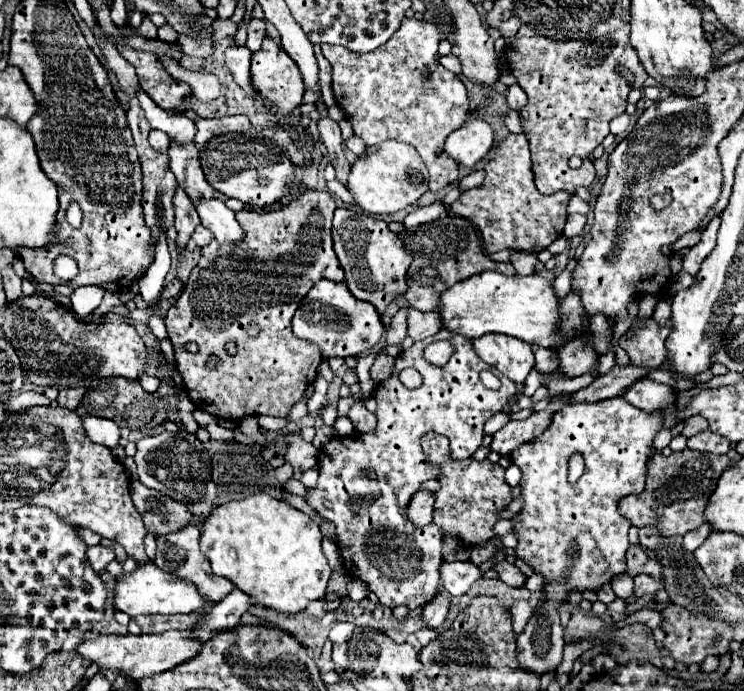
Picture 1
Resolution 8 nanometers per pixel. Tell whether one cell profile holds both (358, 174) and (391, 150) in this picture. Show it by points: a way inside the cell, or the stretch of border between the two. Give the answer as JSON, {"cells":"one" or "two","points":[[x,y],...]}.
{"cells":"one","points":[[373,162]]}

